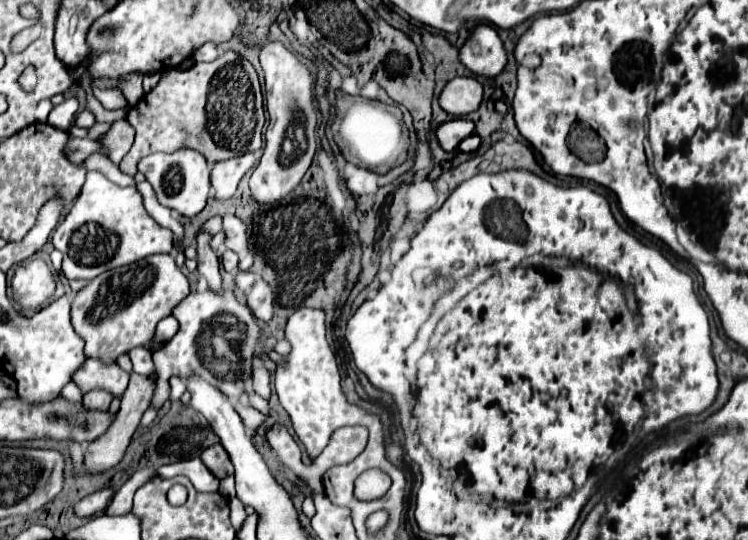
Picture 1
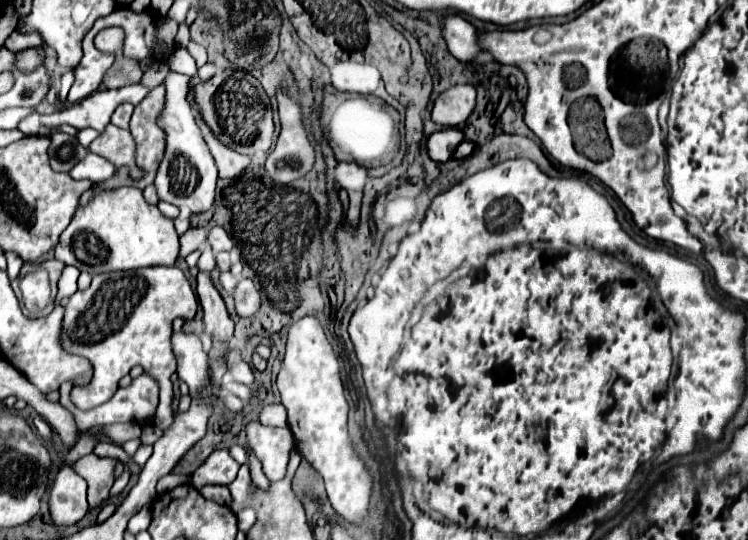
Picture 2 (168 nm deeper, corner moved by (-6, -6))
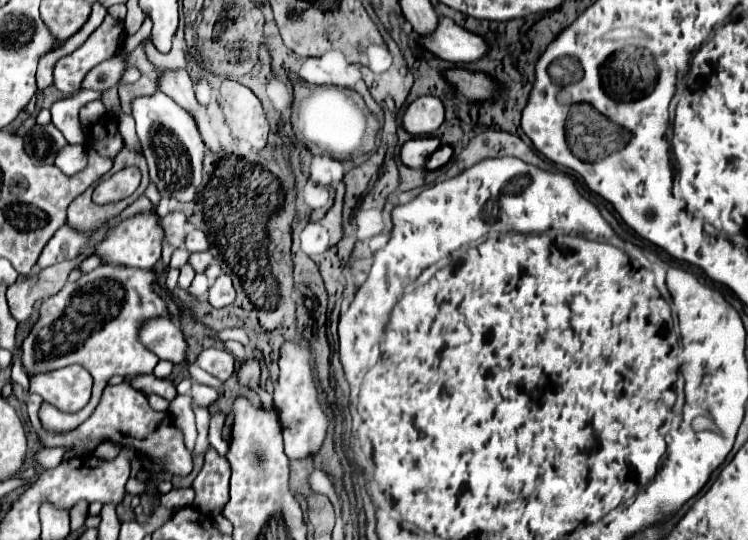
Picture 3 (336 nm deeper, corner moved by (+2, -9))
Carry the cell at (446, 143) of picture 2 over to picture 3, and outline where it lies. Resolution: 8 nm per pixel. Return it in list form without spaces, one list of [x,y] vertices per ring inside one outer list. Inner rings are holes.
[[[413,137],[401,147],[401,161],[407,167],[421,169],[427,163],[429,155],[437,151],[437,147],[441,147],[441,141],[437,137]]]

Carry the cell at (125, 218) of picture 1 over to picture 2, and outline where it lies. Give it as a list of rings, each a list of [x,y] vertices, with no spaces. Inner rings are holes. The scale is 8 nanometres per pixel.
[[[117,188],[93,196],[91,204],[77,208],[71,224],[55,246],[55,258],[81,272],[101,274],[113,270],[135,270],[145,266],[173,266],[179,256],[179,236],[173,220],[167,220],[157,206],[145,202],[137,188]]]

